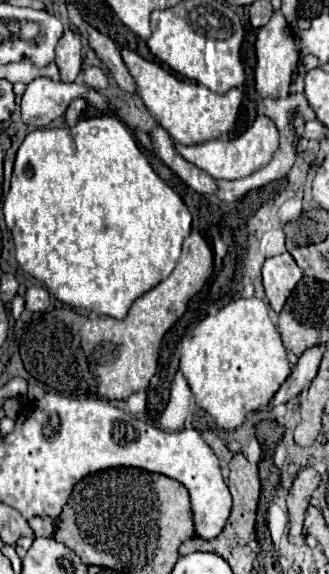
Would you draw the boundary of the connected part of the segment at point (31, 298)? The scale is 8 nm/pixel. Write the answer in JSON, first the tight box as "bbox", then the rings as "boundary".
{"bbox":[24,285,50,311],"boundary":[[[42,285],[28,287],[24,299],[26,299],[26,309],[28,311],[44,311],[50,305],[50,295],[48,295],[46,287],[42,287]]]}

